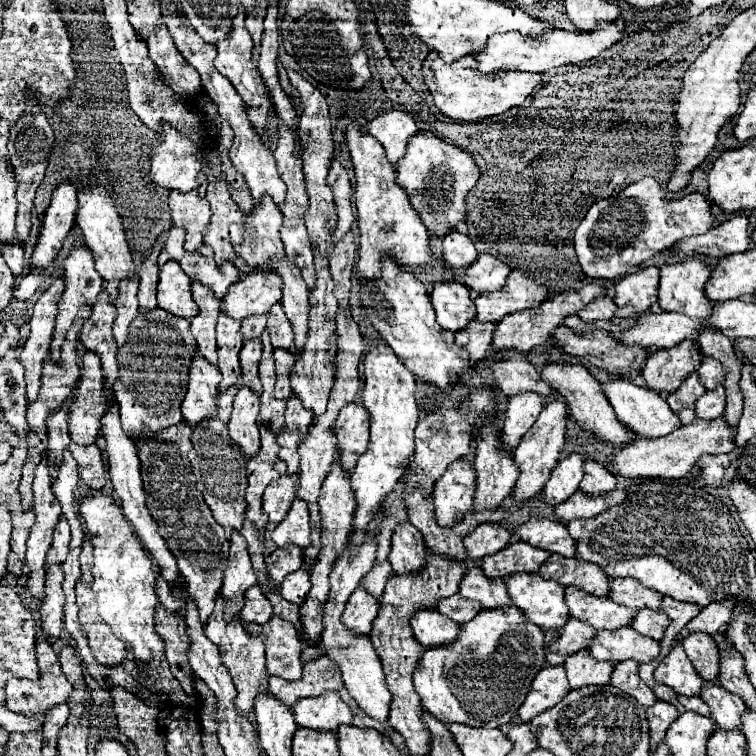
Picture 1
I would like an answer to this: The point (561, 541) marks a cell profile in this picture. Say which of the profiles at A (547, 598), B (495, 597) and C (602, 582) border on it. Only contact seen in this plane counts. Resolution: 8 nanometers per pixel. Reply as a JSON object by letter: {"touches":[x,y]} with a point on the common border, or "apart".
{"A":"apart","B":"apart","C":{"touches":[562,555]}}

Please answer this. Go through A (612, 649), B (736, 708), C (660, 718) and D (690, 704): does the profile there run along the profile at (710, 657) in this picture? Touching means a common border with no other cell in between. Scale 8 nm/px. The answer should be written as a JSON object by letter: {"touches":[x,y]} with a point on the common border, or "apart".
{"A":"apart","B":{"touches":[710,682]},"C":"apart","D":"apart"}

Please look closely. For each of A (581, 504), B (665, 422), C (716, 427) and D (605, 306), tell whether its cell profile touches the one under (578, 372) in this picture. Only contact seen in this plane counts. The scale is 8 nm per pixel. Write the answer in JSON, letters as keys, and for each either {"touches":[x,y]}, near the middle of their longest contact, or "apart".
{"A":"apart","B":{"touches":[615,414]},"C":{"touches":[629,442]},"D":"apart"}

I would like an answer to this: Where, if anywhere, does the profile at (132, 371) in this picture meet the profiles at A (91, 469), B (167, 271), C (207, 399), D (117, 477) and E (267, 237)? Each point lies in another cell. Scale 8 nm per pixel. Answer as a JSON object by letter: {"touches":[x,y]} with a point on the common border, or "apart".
{"A":"apart","B":{"touches":[173,313]},"C":{"touches":[187,386]},"D":{"touches":[120,420]},"E":"apart"}

